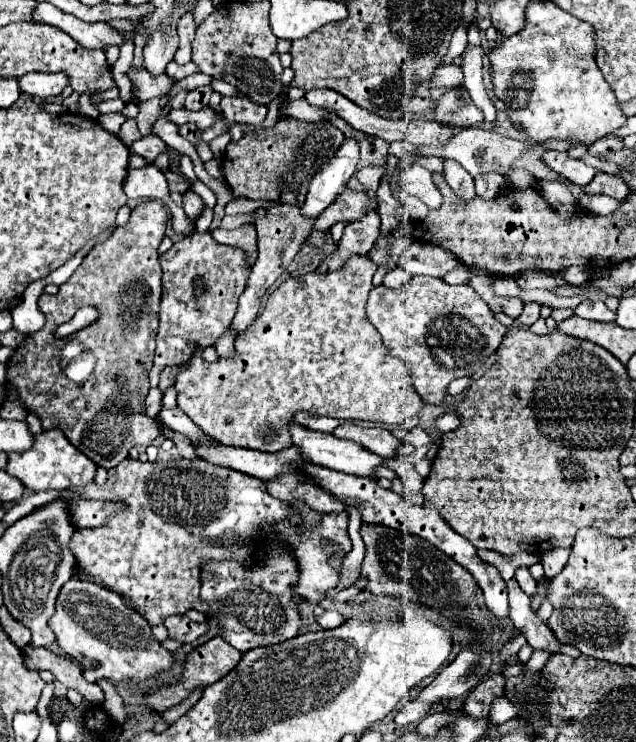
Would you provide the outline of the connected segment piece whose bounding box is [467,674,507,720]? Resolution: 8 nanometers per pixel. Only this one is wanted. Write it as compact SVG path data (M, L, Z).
M493 674L491 678L483 680L481 684L477 684L467 694L467 714L475 716L475 718L487 718L489 720L491 704L499 696L507 696L505 678L501 674Z

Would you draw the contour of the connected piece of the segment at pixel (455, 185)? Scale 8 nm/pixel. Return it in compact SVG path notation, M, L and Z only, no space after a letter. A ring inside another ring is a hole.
M445 160L445 170L443 176L449 184L449 188L455 192L455 196L463 200L475 198L475 182L473 176L455 160Z

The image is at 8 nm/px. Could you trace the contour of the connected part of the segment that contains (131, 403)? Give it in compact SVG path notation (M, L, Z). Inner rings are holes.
M149 200L137 204L131 210L129 222L119 226L103 244L95 246L75 274L59 286L55 296L39 296L37 304L47 318L45 326L29 334L7 362L5 388L17 388L19 402L27 412L39 416L43 430L61 428L77 450L103 468L115 468L129 456L133 446L147 446L161 436L157 420L145 414L145 398L161 302L157 248L165 236L167 222L169 216L161 202ZM83 306L99 308L99 320L75 332L75 338L81 338L83 346L95 354L97 368L87 382L75 384L61 368L61 350L71 336L57 340L55 328Z

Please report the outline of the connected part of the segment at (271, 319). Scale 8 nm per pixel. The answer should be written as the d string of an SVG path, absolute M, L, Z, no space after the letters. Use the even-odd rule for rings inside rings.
M351 256L345 266L341 266L335 272L327 272L327 274L305 274L305 276L297 276L297 278L289 278L285 280L267 300L263 312L255 318L255 322L235 340L235 358L227 360L227 366L223 366L223 360L217 360L213 364L207 364L199 358L199 354L191 356L189 360L189 368L185 372L181 372L177 376L175 388L177 388L177 404L179 408L207 434L221 444L227 446L239 446L239 448L249 448L251 450L261 450L261 452L279 452L283 448L291 446L291 432L287 428L287 424L293 422L295 412L303 410L303 412L311 412L311 414L319 414L319 416L331 416L331 418L339 418L339 420L367 420L367 422L383 422L383 424L405 424L407 418L413 418L419 414L421 410L421 398L415 396L415 390L411 388L411 380L409 374L405 370L405 366L401 364L401 360L395 360L393 356L389 356L387 348L383 348L381 336L375 330L375 326L369 324L367 316L365 316L365 304L367 304L367 294L371 292L373 284L373 274L375 274L375 264L367 258L361 256Z

